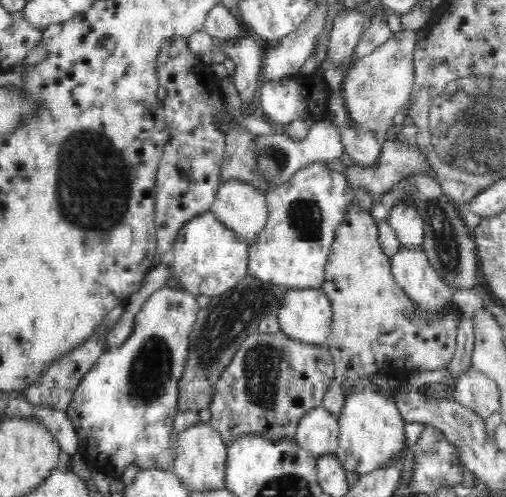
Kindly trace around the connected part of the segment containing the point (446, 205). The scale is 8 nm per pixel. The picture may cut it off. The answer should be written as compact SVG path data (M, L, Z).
M412 173L411 176L397 182L381 197L376 198L371 204L369 213L376 222L388 221L392 208L407 196L411 204L415 206L424 225L424 242L422 249L427 254L429 263L436 269L436 273L444 284L452 287L453 292L460 288L478 287L480 284L479 262L472 231L463 221L463 214L453 200L446 196L436 180L436 177L428 176L428 173Z

